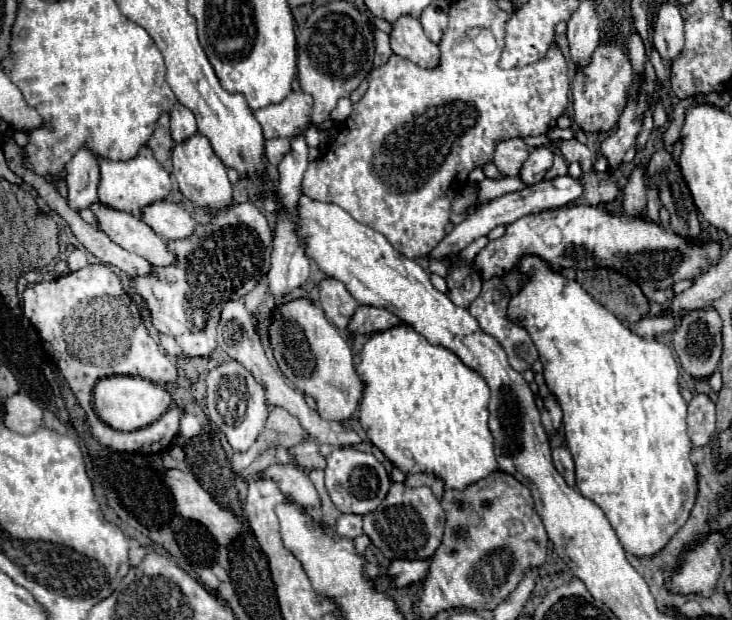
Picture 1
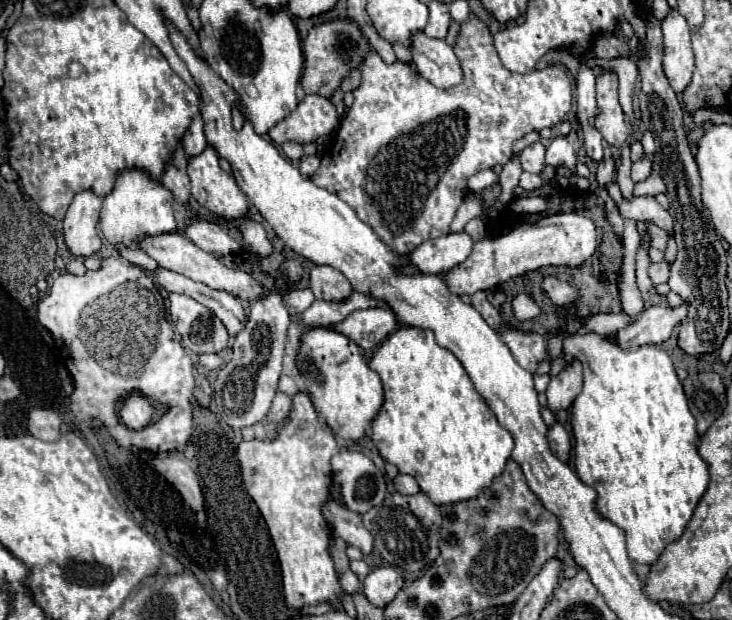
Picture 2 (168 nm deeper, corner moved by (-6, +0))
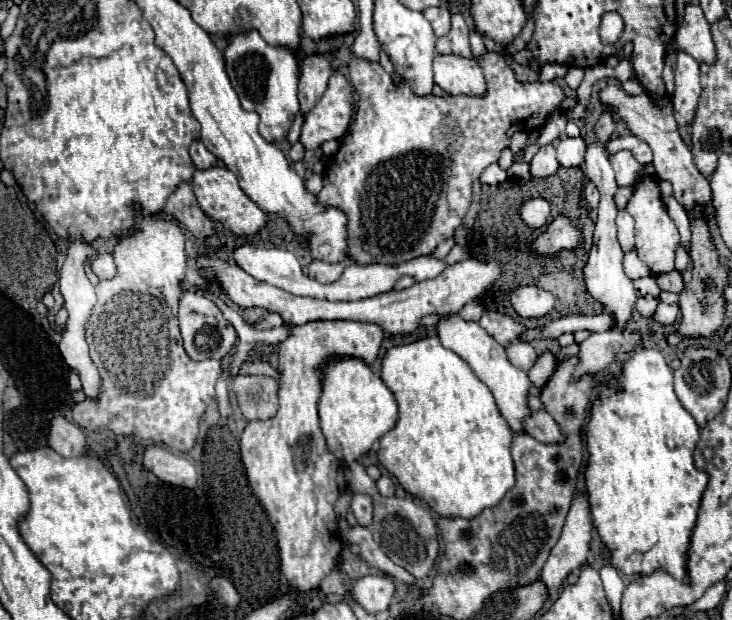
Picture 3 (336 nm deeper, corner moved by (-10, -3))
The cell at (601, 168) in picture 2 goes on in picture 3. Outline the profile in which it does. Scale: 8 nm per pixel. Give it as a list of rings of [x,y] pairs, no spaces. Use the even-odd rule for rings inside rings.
[[[587,182],[585,190],[583,190],[583,196],[585,196],[585,202],[589,204],[589,208],[597,208],[597,204],[599,204],[599,190],[595,188],[595,184]]]

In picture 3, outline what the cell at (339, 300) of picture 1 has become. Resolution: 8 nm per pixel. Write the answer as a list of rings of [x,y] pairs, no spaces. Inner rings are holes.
[[[313,260],[309,264],[309,278],[321,282],[321,284],[331,284],[335,280],[339,280],[339,276],[343,274],[343,268],[345,264],[339,262],[339,264],[325,264],[321,260]]]

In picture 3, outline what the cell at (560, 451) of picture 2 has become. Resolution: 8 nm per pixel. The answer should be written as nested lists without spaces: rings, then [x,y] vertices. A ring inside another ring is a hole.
[[[545,410],[533,412],[531,418],[525,420],[525,430],[529,436],[543,444],[561,444],[565,440],[565,434],[561,432],[559,424],[555,424],[551,414]]]

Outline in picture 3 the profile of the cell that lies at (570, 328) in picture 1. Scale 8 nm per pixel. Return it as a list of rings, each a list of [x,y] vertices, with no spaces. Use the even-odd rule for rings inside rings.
[[[639,348],[635,350],[635,358],[629,358],[621,364],[621,370],[617,372],[617,376],[611,376],[605,384],[597,384],[595,388],[597,396],[593,398],[591,404],[591,416],[585,428],[585,442],[587,442],[587,466],[585,466],[585,480],[587,480],[587,494],[589,494],[589,504],[591,504],[591,516],[593,516],[593,524],[597,526],[597,532],[603,540],[603,544],[609,548],[611,552],[611,564],[621,570],[623,574],[651,574],[653,570],[661,568],[665,572],[669,572],[673,578],[683,580],[687,578],[685,572],[685,560],[687,560],[687,548],[689,548],[689,538],[697,520],[697,510],[699,510],[699,502],[701,496],[707,488],[709,476],[705,472],[701,472],[699,468],[695,468],[693,462],[693,452],[695,446],[699,442],[699,426],[695,424],[693,416],[681,406],[681,402],[677,400],[675,392],[673,392],[673,370],[669,368],[665,356],[659,350],[651,350],[651,348]]]

